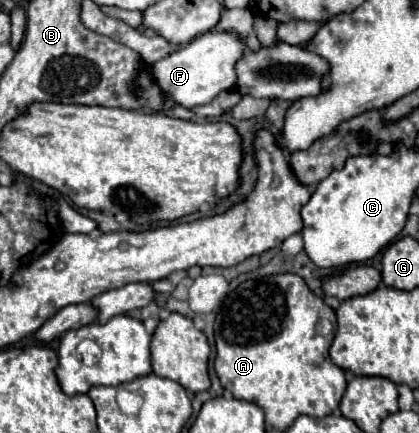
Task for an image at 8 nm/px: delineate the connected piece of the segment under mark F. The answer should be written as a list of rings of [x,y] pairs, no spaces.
[[[204,33],[182,49],[146,67],[166,97],[172,97],[176,105],[192,109],[196,105],[210,103],[218,93],[228,91],[236,85],[234,63],[242,57],[242,53],[244,45],[234,33]]]

